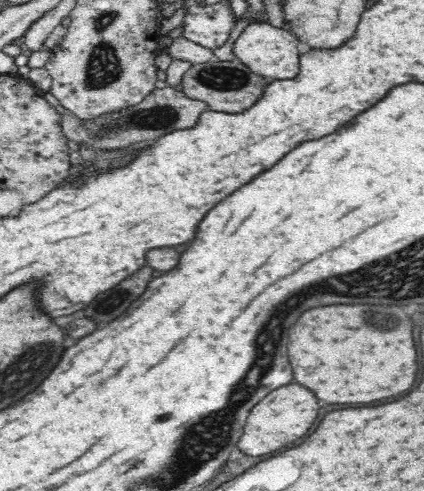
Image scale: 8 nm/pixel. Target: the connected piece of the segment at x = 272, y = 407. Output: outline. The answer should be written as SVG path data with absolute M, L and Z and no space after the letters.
M288 384L280 390L274 390L272 394L268 394L268 398L264 398L260 404L252 408L246 420L244 434L238 442L238 448L248 456L262 456L262 454L270 454L274 450L284 448L296 442L298 438L302 438L304 434L308 434L308 430L318 418L318 408L320 406L312 390L300 384Z

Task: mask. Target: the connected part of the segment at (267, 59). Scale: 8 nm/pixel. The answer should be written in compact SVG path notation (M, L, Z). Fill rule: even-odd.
M251 22L233 44L235 58L240 59L252 72L266 77L268 80L288 80L296 78L300 68L300 52L298 41L294 33L286 29L277 28L266 22Z

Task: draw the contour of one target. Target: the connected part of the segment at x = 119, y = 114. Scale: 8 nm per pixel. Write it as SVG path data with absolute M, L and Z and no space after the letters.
M166 86L154 89L138 104L97 116L91 121L80 121L76 115L68 112L50 91L44 92L43 97L61 114L62 131L66 138L91 146L96 152L129 148L142 142L153 142L173 130L192 128L199 121L200 114L209 110L205 102L188 98L182 91Z

